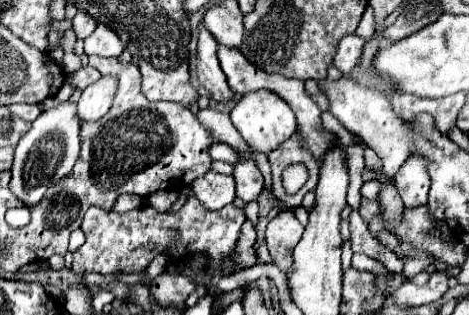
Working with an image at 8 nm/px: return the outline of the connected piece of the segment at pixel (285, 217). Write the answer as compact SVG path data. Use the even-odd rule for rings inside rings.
M282 210L274 220L266 226L266 246L270 256L274 258L274 264L288 272L292 266L292 250L298 244L300 236L304 232L304 226L296 220L292 210Z

